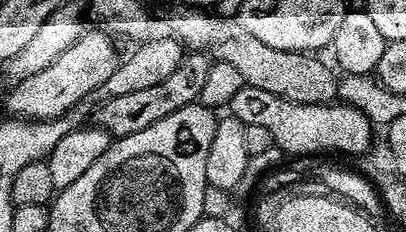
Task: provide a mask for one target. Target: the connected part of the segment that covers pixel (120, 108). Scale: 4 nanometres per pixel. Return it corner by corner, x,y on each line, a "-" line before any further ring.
187,52
176,67
176,71
160,83
142,91
133,91
128,95
107,96
104,100
106,102
103,105
99,104
93,112
93,124
97,128
106,130
114,139
124,135
136,135
136,131
144,131
144,127
152,127
152,123
164,119
164,115
172,115
172,111
180,111
180,107
193,105
198,101
200,91
204,91
204,79
208,79
211,64
211,58
203,52

